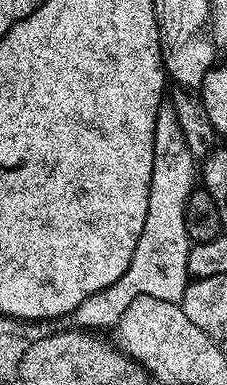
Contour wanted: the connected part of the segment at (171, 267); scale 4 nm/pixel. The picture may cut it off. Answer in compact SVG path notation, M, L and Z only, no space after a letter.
M163 100L156 116L155 144L147 217L132 253L131 264L113 286L92 293L74 310L74 325L84 330L116 327L123 312L137 298L147 295L165 303L179 304L189 283L186 272L191 245L186 230L186 206L197 184L197 163L189 146L179 114L170 100Z

